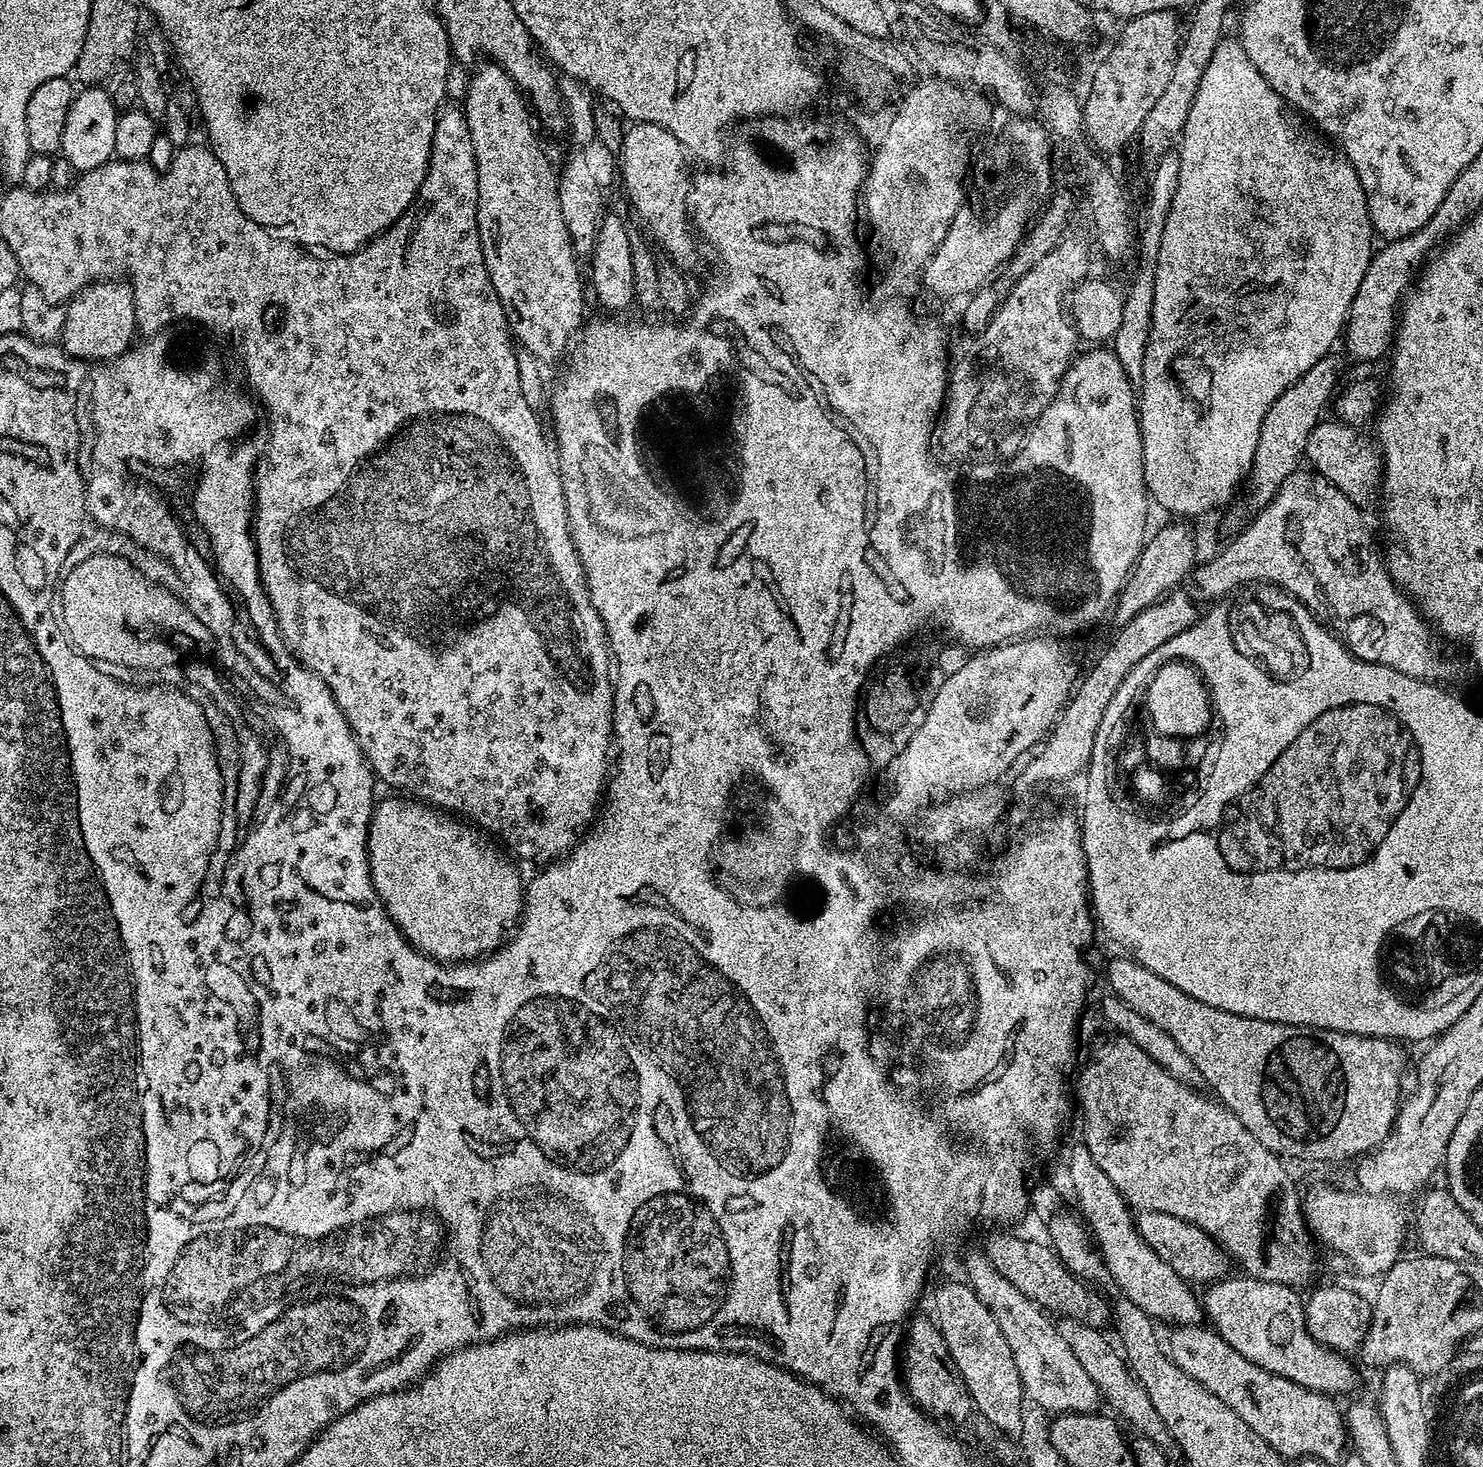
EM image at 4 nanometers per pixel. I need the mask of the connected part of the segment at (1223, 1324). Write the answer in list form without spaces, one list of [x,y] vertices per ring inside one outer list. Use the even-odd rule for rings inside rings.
[[[1229,1275],[1223,1280],[1207,1285],[1205,1296],[1202,1296],[1202,1308],[1212,1321],[1211,1327],[1223,1340],[1230,1342],[1242,1358],[1254,1362],[1254,1366],[1262,1366],[1262,1370],[1270,1370],[1270,1374],[1278,1374],[1298,1386],[1306,1386],[1306,1390],[1323,1392],[1326,1396],[1335,1397],[1336,1392],[1352,1392],[1356,1388],[1356,1372],[1347,1355],[1322,1345],[1310,1335],[1304,1317],[1305,1301],[1290,1284],[1255,1280],[1250,1275]]]

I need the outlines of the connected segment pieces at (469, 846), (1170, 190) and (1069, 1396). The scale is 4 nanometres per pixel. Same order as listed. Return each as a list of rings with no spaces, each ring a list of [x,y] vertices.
[[[415,798],[396,799],[400,800],[384,800],[381,804],[379,801],[372,809],[372,821],[368,827],[368,865],[372,870],[372,884],[375,885],[376,893],[384,903],[384,909],[388,911],[388,916],[396,923],[400,933],[408,939],[412,947],[418,949],[423,956],[428,956],[431,960],[439,963],[455,966],[461,962],[476,962],[495,952],[501,944],[505,943],[509,933],[517,927],[524,911],[526,884],[523,879],[520,881],[519,870],[487,840],[489,839],[487,835],[481,834],[475,827],[469,826],[467,823],[461,822],[462,824],[459,824],[456,821],[459,819],[455,815]]]
[[[1170,147],[1159,161],[1161,166],[1153,169],[1150,194],[1148,196],[1148,212],[1144,232],[1139,240],[1140,260],[1138,270],[1132,284],[1126,291],[1123,299],[1123,314],[1120,326],[1112,339],[1112,351],[1123,368],[1129,372],[1139,372],[1145,360],[1145,348],[1148,345],[1149,330],[1152,328],[1153,302],[1154,302],[1154,274],[1156,273],[1158,251],[1161,246],[1162,230],[1165,226],[1166,214],[1169,212],[1170,202],[1178,188],[1178,177],[1181,170],[1181,156],[1177,147]]]
[[[976,1249],[964,1256],[962,1264],[966,1276],[965,1281],[976,1292],[986,1309],[993,1315],[1002,1336],[1010,1346],[1010,1354],[1017,1363],[1018,1374],[1021,1378],[1023,1395],[1033,1400],[1040,1408],[1045,1408],[1051,1414],[1065,1412],[1091,1412],[1095,1413],[1102,1397],[1098,1386],[1082,1370],[1082,1362],[1074,1358],[1070,1346],[1058,1334],[1056,1324],[1050,1319],[1049,1313],[1039,1308],[1018,1286],[1007,1281],[993,1266],[983,1251]]]

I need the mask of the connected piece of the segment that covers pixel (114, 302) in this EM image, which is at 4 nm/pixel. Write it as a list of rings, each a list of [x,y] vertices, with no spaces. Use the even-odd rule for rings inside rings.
[[[109,278],[97,280],[95,284],[87,284],[77,296],[72,297],[65,307],[65,325],[62,326],[59,343],[65,352],[73,360],[86,360],[89,362],[107,362],[115,356],[121,356],[123,352],[133,347],[137,339],[136,327],[136,303],[132,286],[124,278]]]

